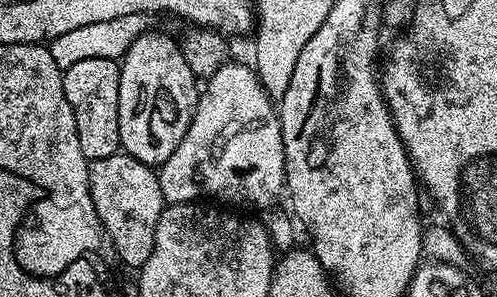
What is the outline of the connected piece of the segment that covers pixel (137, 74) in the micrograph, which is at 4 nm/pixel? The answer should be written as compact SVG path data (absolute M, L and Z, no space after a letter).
M155 30L144 31L123 54L117 101L120 148L148 165L158 165L173 157L173 149L181 145L181 137L185 137L193 121L201 90L180 44Z

